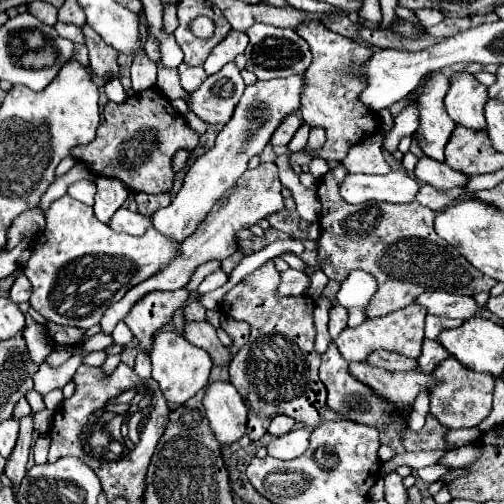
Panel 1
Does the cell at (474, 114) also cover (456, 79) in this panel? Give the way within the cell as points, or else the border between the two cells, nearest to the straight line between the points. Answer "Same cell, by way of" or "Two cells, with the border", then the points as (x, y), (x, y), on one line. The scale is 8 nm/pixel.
Same cell, by way of (473, 114)

